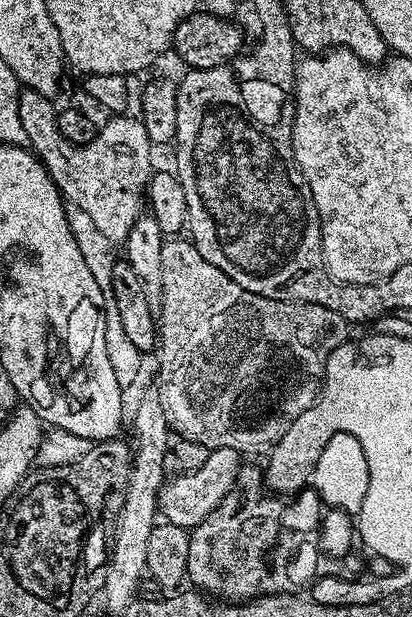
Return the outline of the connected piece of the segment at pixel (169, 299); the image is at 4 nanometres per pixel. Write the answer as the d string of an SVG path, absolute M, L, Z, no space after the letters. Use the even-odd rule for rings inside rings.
M171 237L166 240L161 249L161 285L163 286L163 296L161 305L157 312L157 356L159 355L159 385L157 392L161 407L164 409L165 421L174 434L185 437L189 441L197 441L197 445L205 445L212 449L224 447L233 449L240 453L251 451L254 447L270 448L281 438L309 409L315 405L315 400L319 398L319 392L323 389L323 374L333 353L342 343L348 342L349 324L333 309L325 309L325 305L313 305L312 303L286 303L277 301L269 297L261 297L257 293L249 293L237 285L217 265L205 261L201 253L195 248L194 243L187 237Z

